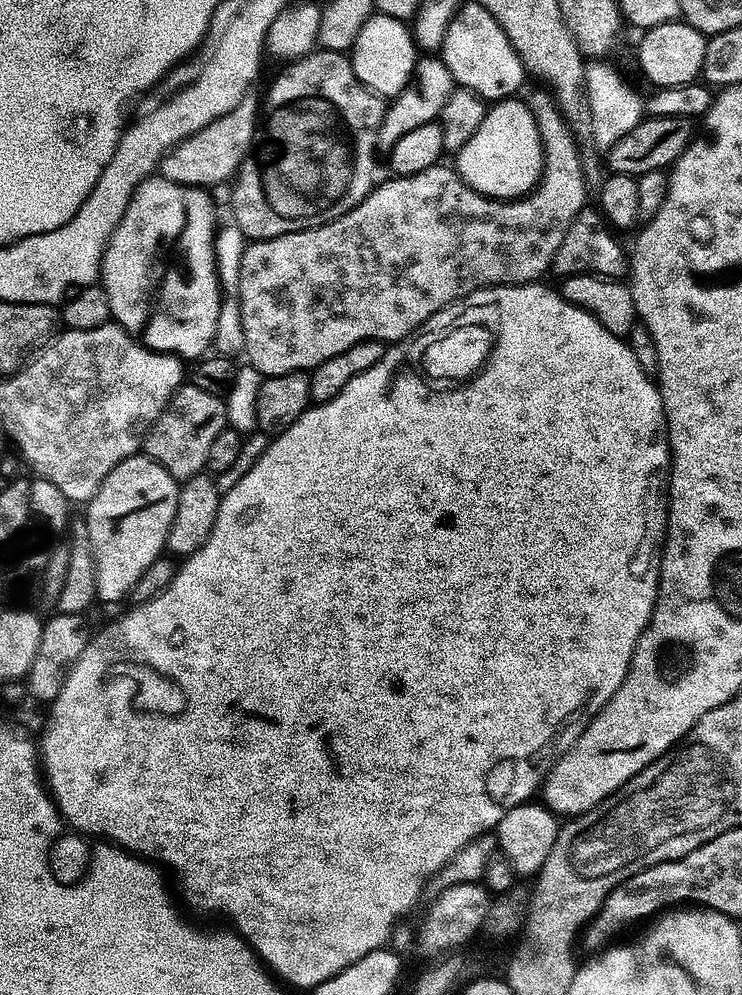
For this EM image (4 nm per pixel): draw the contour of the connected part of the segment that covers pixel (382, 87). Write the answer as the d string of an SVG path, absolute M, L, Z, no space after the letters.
M374 14L358 34L350 59L358 78L381 98L395 98L406 90L416 69L418 49L409 25L403 20Z

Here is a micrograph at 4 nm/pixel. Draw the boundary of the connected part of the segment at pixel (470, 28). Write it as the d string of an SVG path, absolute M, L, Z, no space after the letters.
M479 2L465 3L464 7L460 9L460 12L454 18L454 22L446 34L442 58L446 62L450 74L456 79L457 85L461 89L473 92L474 95L485 102L513 99L519 93L516 91L524 84L524 76L526 77L524 63L521 62L520 55L514 50L510 38L506 38L502 26L498 26L498 22L492 17L490 10L483 8Z

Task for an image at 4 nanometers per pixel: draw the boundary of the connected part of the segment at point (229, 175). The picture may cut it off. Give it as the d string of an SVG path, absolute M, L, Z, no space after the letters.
M256 94L248 95L230 114L218 118L218 122L206 125L198 134L173 148L160 161L159 175L187 188L216 190L219 184L226 183L228 179L229 183L244 167L244 162L258 139L258 117L261 112L261 97L256 97Z

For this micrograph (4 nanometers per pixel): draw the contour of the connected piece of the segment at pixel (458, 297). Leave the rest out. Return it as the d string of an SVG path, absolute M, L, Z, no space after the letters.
M551 91L536 92L530 99L530 107L538 122L540 141L544 147L544 174L530 198L521 198L511 202L489 200L480 196L465 180L455 167L437 166L430 170L422 170L422 174L391 178L372 189L372 193L364 199L353 212L348 212L341 220L330 222L321 228L312 228L308 232L295 232L280 236L277 240L257 240L249 243L244 250L242 270L240 271L240 309L242 310L242 326L246 334L246 360L249 365L257 368L264 378L269 376L285 376L295 372L311 373L313 368L322 366L322 362L330 362L330 358L338 358L338 354L346 354L350 346L358 346L362 342L379 340L385 346L395 346L402 340L416 335L424 325L440 312L445 312L452 304L459 304L467 296L483 292L485 288L503 288L519 286L543 281L547 272L553 271L558 250L562 250L562 242L566 242L566 234L570 234L570 226L589 207L590 193L584 177L584 163L580 157L580 144L572 133L572 127L560 113L556 105L556 97Z

